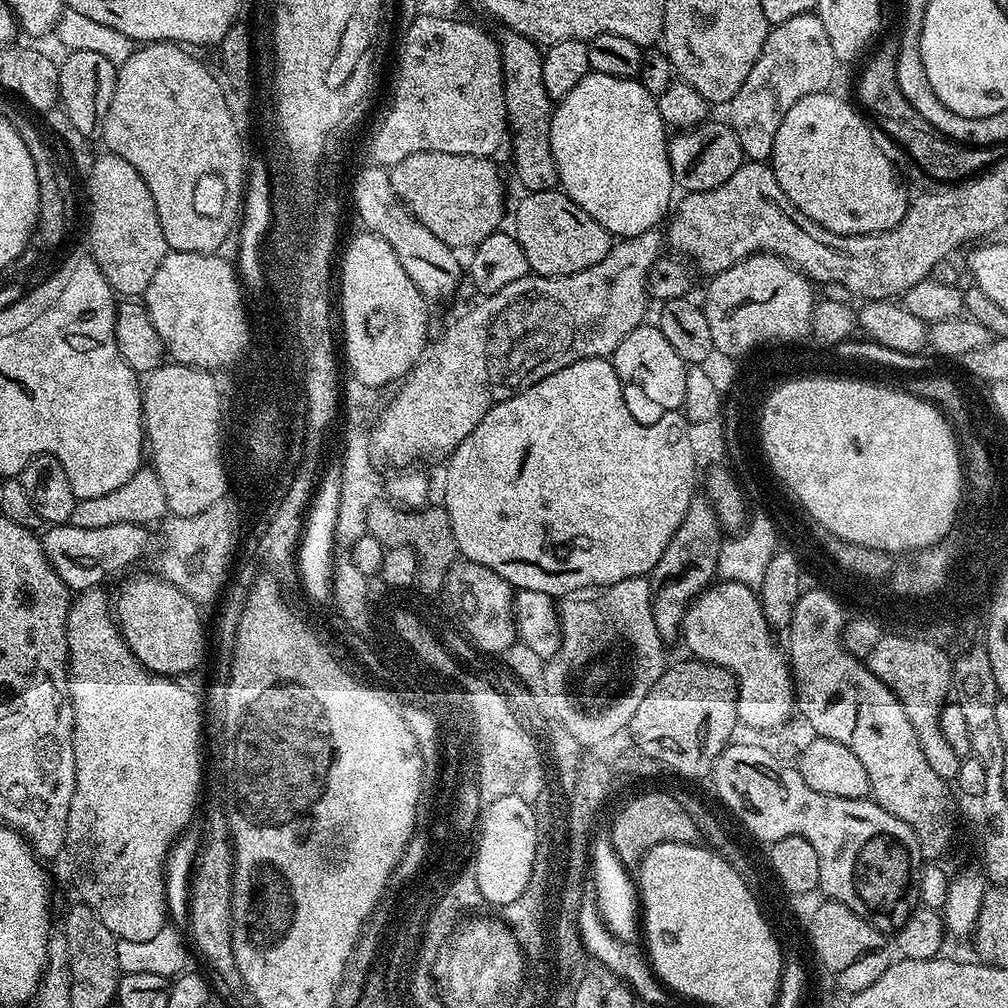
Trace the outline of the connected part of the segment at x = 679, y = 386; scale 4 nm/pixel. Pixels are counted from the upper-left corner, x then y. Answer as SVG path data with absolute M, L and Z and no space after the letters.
M641 326L635 328L618 345L610 357L616 372L625 385L637 388L652 404L657 404L660 410L683 409L686 398L686 374L688 368L684 360L674 354L674 346L662 338L659 328Z

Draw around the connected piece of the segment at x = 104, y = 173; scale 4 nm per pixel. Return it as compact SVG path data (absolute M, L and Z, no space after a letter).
M109 151L103 155L96 156L93 169L86 176L90 255L98 262L98 270L102 270L113 292L124 298L140 298L170 249L166 234L162 234L162 222L158 222L154 198L150 198L142 174L126 158L118 158Z

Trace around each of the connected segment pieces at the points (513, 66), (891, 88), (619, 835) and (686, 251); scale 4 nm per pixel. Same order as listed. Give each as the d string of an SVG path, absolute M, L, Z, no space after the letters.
M505 31L503 35L498 43L504 71L510 144L516 147L516 176L528 192L550 192L559 185L560 179L550 150L554 101L546 94L546 86L542 86L542 52L533 40L519 36L517 32Z
M892 35L886 37L884 41L882 40L871 49L871 52L873 51L872 57L870 57L870 52L867 59L863 61L863 63L865 62L864 69L860 72L860 81L856 84L856 92L860 95L861 105L859 104L859 107L875 121L879 131L889 141L891 141L890 139L897 140L908 151L909 158L926 175L933 176L936 182L966 180L970 176L983 172L985 168L997 164L999 160L1005 159L1006 152L1003 147L969 148L968 145L960 144L957 140L947 140L938 130L934 130L934 126L930 126L930 122L926 122L926 118L922 118L922 114L918 114L918 110L914 110L914 106L910 106L910 102L906 102L902 90L898 90L896 59L900 45L899 39Z
M635 795L620 813L613 815L613 844L624 865L639 865L640 859L659 844L695 844L698 829L692 815L681 804L673 804L664 796Z
M745 162L722 186L681 195L680 205L678 200L667 221L666 244L673 248L673 253L690 258L696 268L707 274L725 272L747 256L769 252L772 256L781 256L817 285L838 283L846 286L853 297L860 299L861 296L864 302L892 300L903 297L910 286L929 279L934 270L932 258L924 254L924 232L932 228L934 216L942 214L938 212L942 198L934 194L938 194L938 186L925 190L917 200L915 197L902 222L885 232L861 236L834 234L806 218L786 198L767 163Z

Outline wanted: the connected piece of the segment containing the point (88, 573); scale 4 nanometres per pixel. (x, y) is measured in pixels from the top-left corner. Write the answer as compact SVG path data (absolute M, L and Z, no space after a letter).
M69 522L49 527L47 531L42 536L44 553L70 590L75 584L84 584L87 588L101 587L107 576L130 567L148 548L149 529L143 524L118 522L118 526L82 530L82 526L74 526Z

